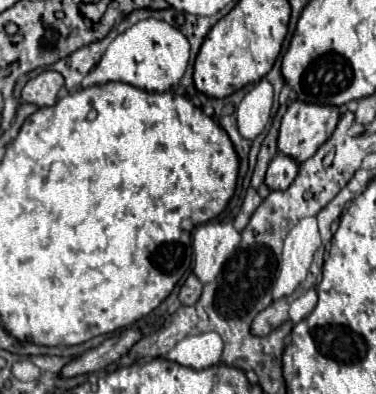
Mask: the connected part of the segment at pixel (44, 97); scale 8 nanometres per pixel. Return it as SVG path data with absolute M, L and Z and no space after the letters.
M54 70L40 72L36 78L30 78L26 86L22 88L22 100L28 104L34 104L38 108L54 106L58 98L58 90L64 86L62 74Z

